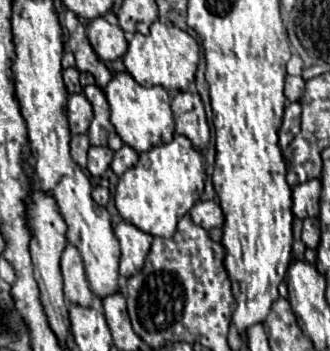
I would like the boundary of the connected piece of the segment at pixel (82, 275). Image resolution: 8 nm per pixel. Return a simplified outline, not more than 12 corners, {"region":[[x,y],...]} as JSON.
{"region":[[64,248],[60,268],[64,296],[92,306],[96,296],[86,280],[78,248]]}

